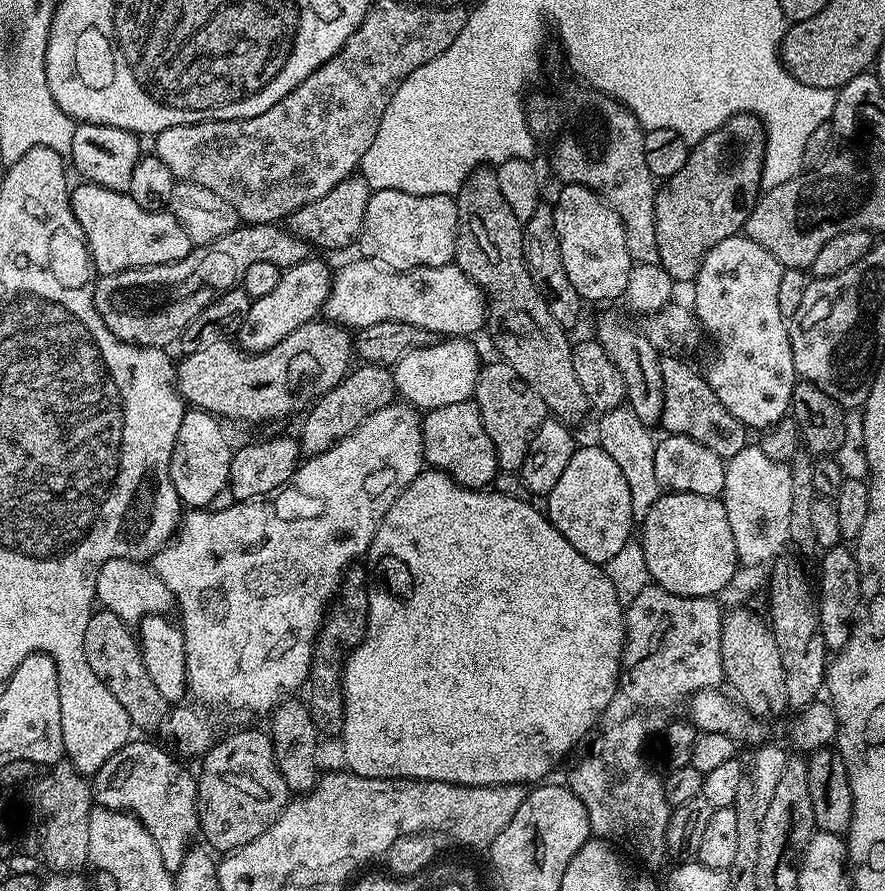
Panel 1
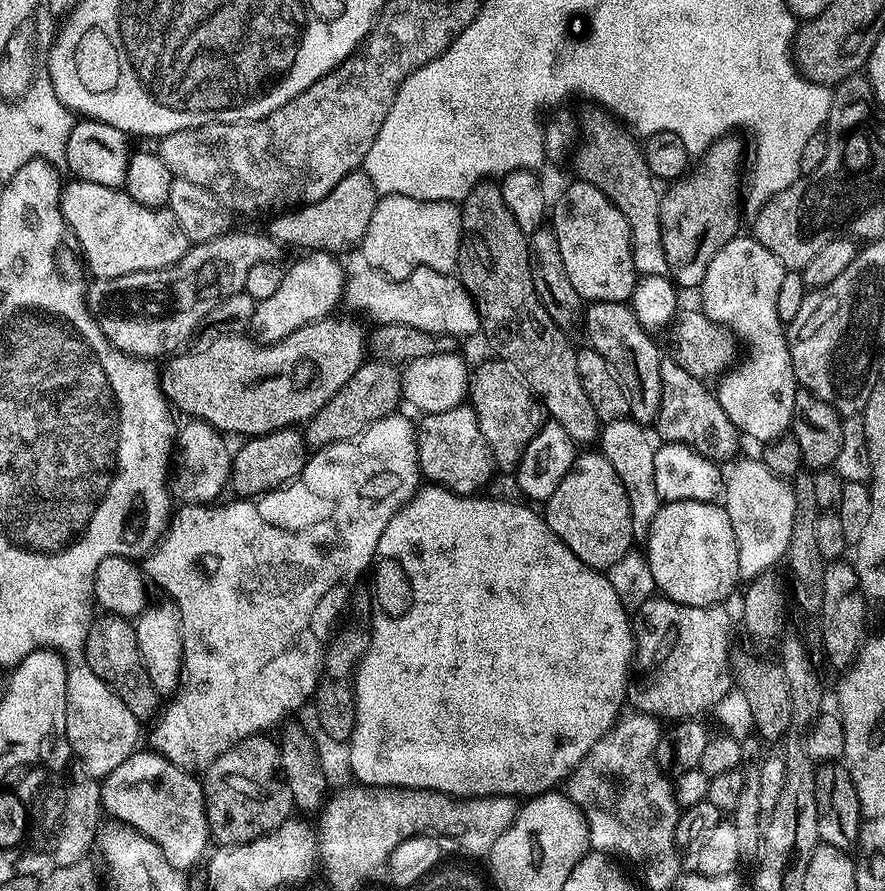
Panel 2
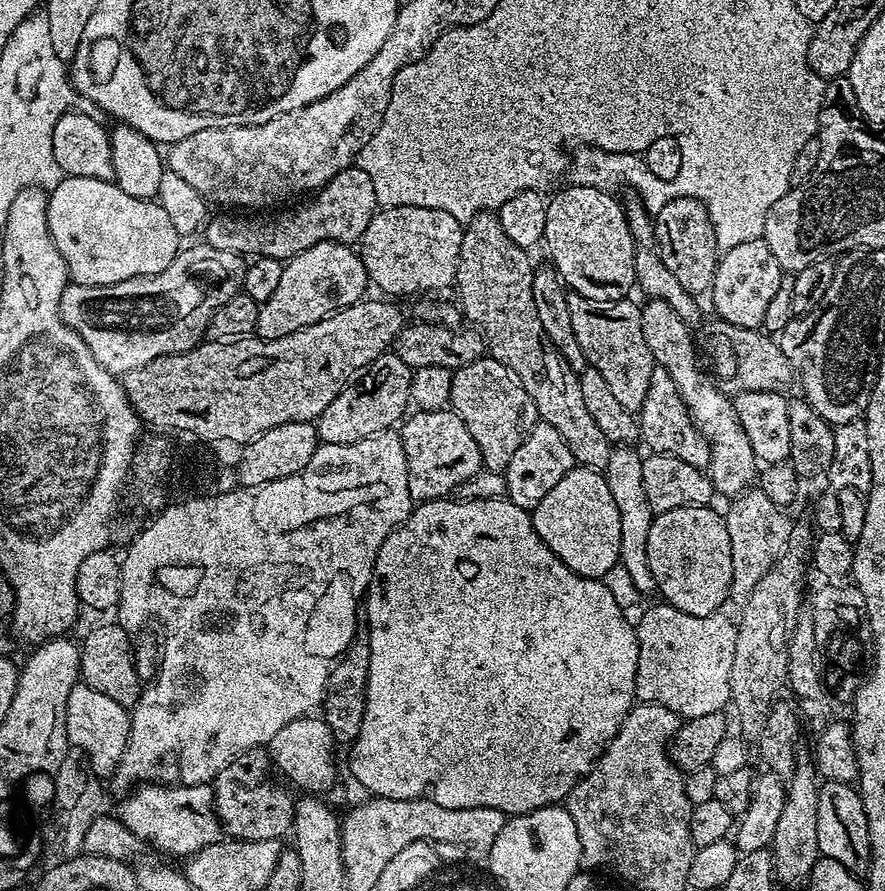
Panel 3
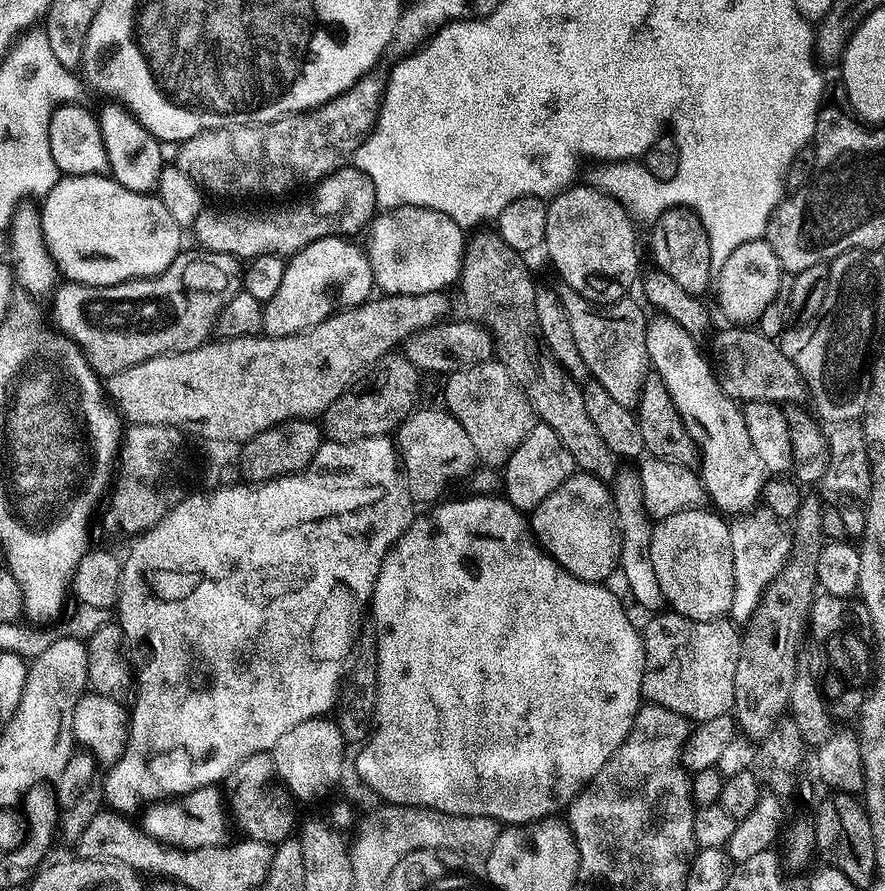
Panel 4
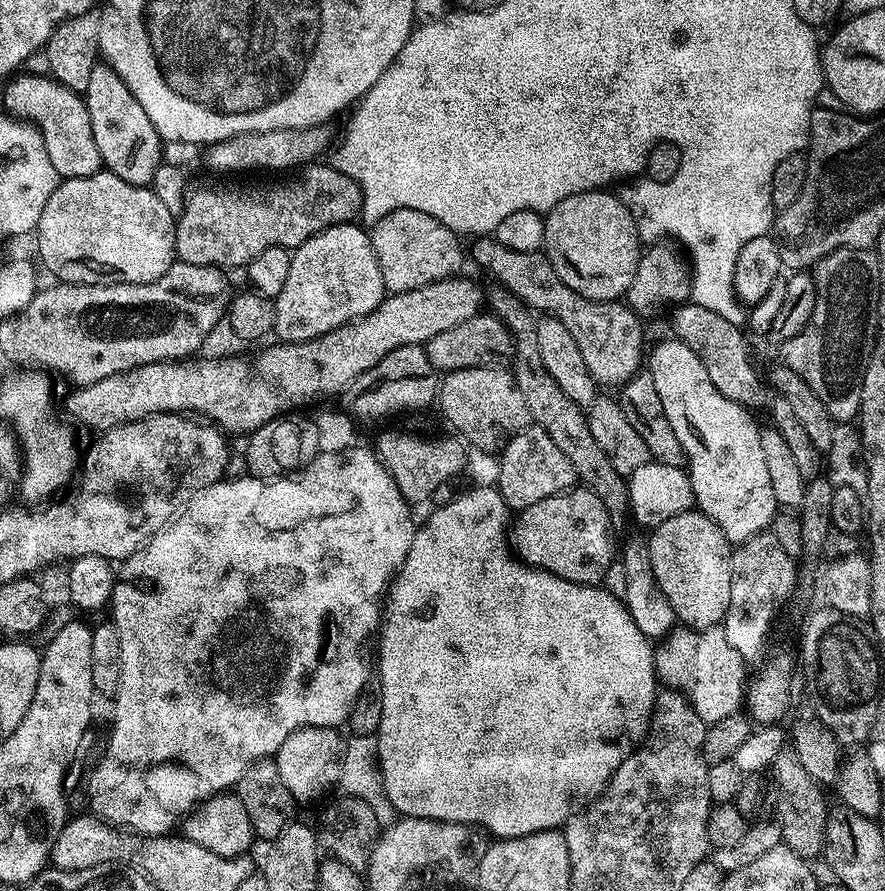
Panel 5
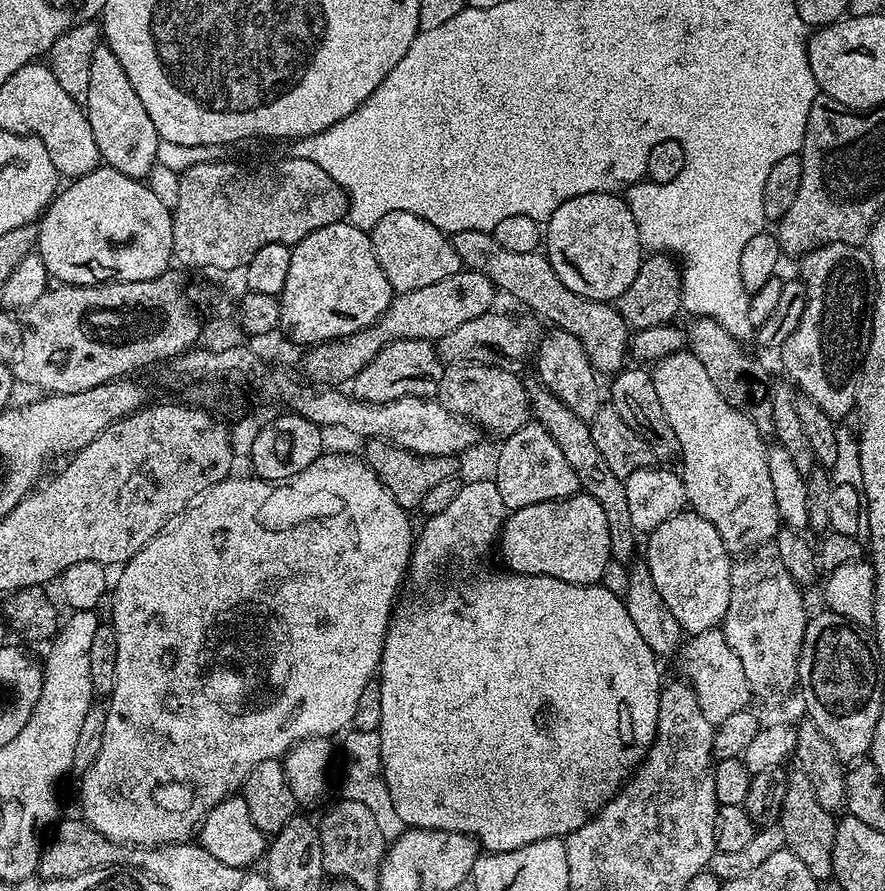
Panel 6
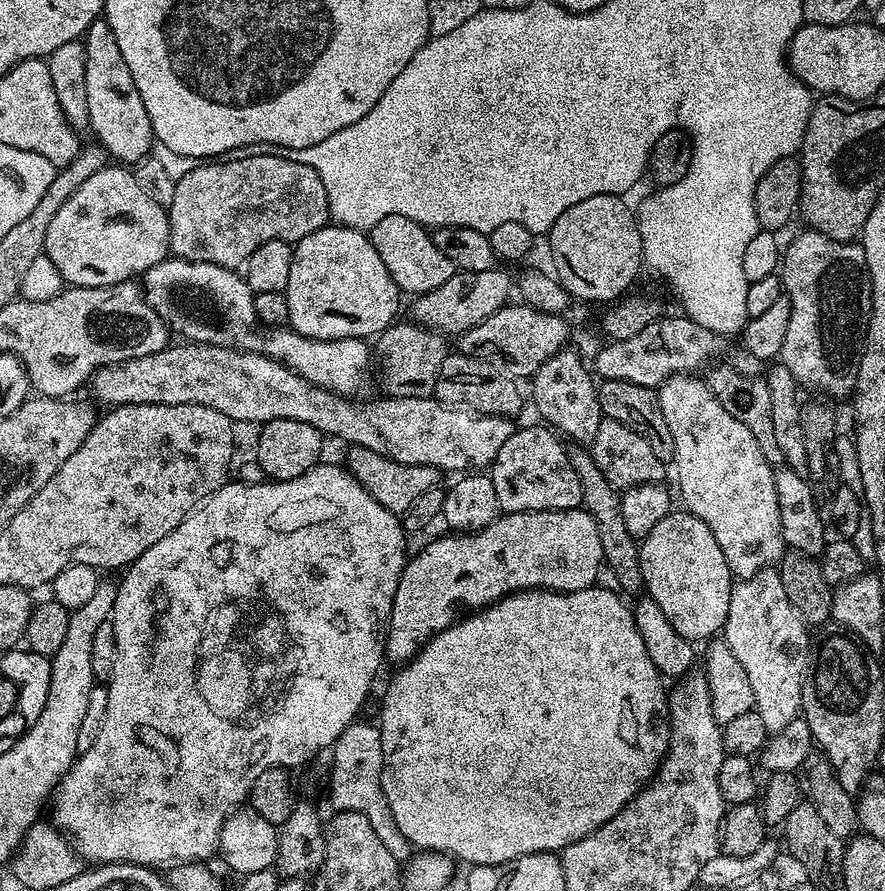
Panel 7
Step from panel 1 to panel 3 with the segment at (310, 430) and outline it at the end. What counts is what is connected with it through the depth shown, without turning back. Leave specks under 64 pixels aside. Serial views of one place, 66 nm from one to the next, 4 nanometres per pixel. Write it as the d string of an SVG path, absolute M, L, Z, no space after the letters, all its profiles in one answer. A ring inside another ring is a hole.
M379 356L359 379L341 390L334 402L316 417L317 437L325 444L353 444L370 434L399 425L410 408L412 373L413 369L408 368L400 356Z

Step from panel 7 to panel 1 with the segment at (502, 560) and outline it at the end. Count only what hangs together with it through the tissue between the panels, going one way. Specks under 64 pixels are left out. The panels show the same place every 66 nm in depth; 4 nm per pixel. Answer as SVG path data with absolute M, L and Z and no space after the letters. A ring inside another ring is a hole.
M577 447L576 453L570 458L570 463L566 465L566 470L562 470L562 478L558 478L554 490L548 492L546 503L548 503L546 515L552 525L564 535L570 546L574 546L574 550L578 550L578 554L582 554L582 558L590 562L604 566L618 550L633 539L634 517L630 502L630 486L626 484L626 477L622 474L618 462L614 462L614 458L610 458L610 454L606 454L606 450L602 447Z

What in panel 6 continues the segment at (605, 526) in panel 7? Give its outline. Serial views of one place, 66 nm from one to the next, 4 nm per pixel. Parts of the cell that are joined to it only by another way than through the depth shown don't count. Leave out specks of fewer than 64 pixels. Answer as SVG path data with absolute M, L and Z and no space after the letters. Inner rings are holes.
M543 386L535 387L527 389L531 415L534 417L535 423L542 425L550 434L550 438L554 438L554 442L558 442L558 450L562 450L566 462L570 462L570 466L574 466L574 474L578 474L581 489L587 495L592 496L594 502L598 502L598 506L602 506L602 510L606 514L606 526L610 526L612 560L627 565L633 559L631 556L636 552L638 533L630 522L630 505L626 502L624 480L616 476L614 470L610 470L610 466L606 466L606 458L602 458L602 454L598 454L598 446L594 446L589 421L578 418L574 414L574 410L566 407L550 389Z

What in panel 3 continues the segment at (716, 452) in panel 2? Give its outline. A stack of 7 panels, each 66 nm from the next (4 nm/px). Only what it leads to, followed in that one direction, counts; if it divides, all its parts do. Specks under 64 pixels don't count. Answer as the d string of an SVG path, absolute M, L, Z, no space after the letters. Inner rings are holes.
M653 367L650 374L650 390L646 390L646 402L642 402L640 407L638 423L640 440L648 443L653 453L676 456L696 469L707 469L712 449L704 441L704 435L696 431L692 424L692 415L678 394L678 386L674 386L674 378L670 378L670 374L666 374L662 367Z

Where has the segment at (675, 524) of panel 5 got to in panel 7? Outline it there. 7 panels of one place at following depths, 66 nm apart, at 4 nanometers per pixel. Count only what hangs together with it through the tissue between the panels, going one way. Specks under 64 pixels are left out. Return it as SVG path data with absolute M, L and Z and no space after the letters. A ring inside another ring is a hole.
M670 511L639 541L644 588L647 595L662 608L666 620L682 638L691 642L708 642L723 629L726 622L734 577L722 554L722 546L718 546L714 534L710 534L710 526L706 526L706 522L702 522L702 518L698 518L693 512L679 511Z

